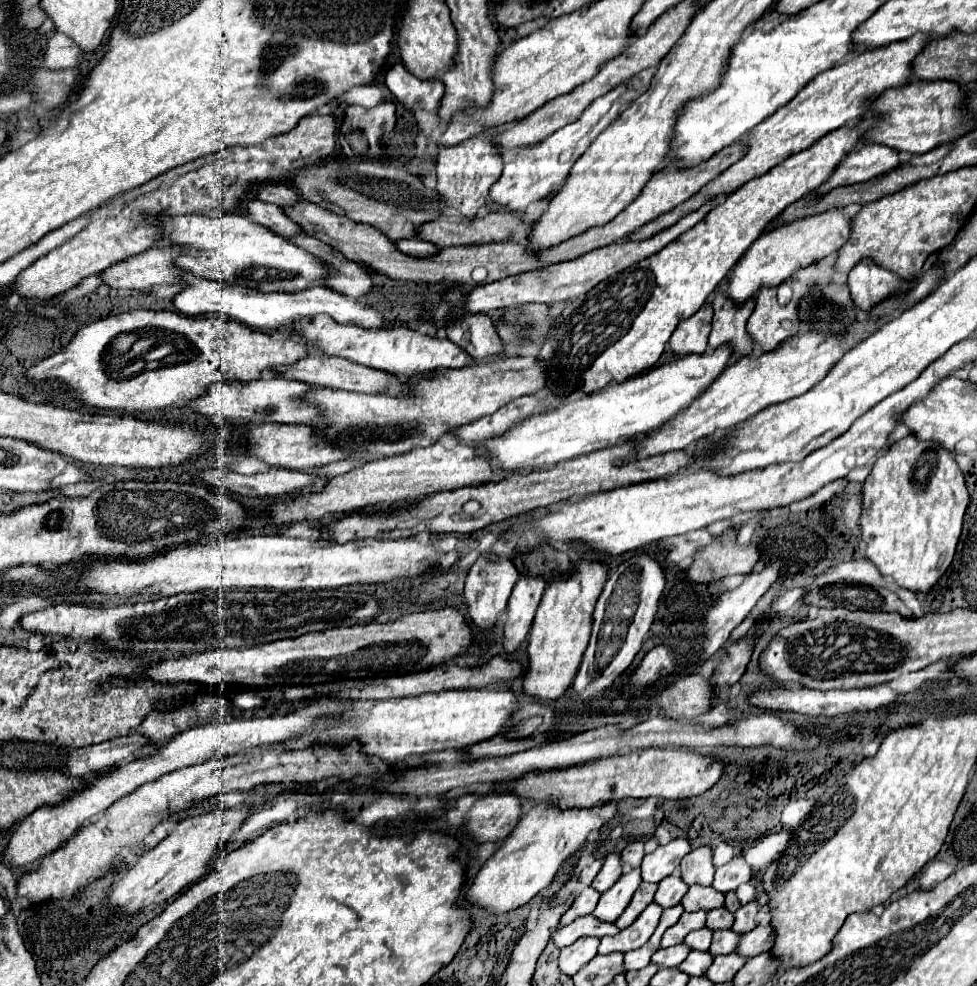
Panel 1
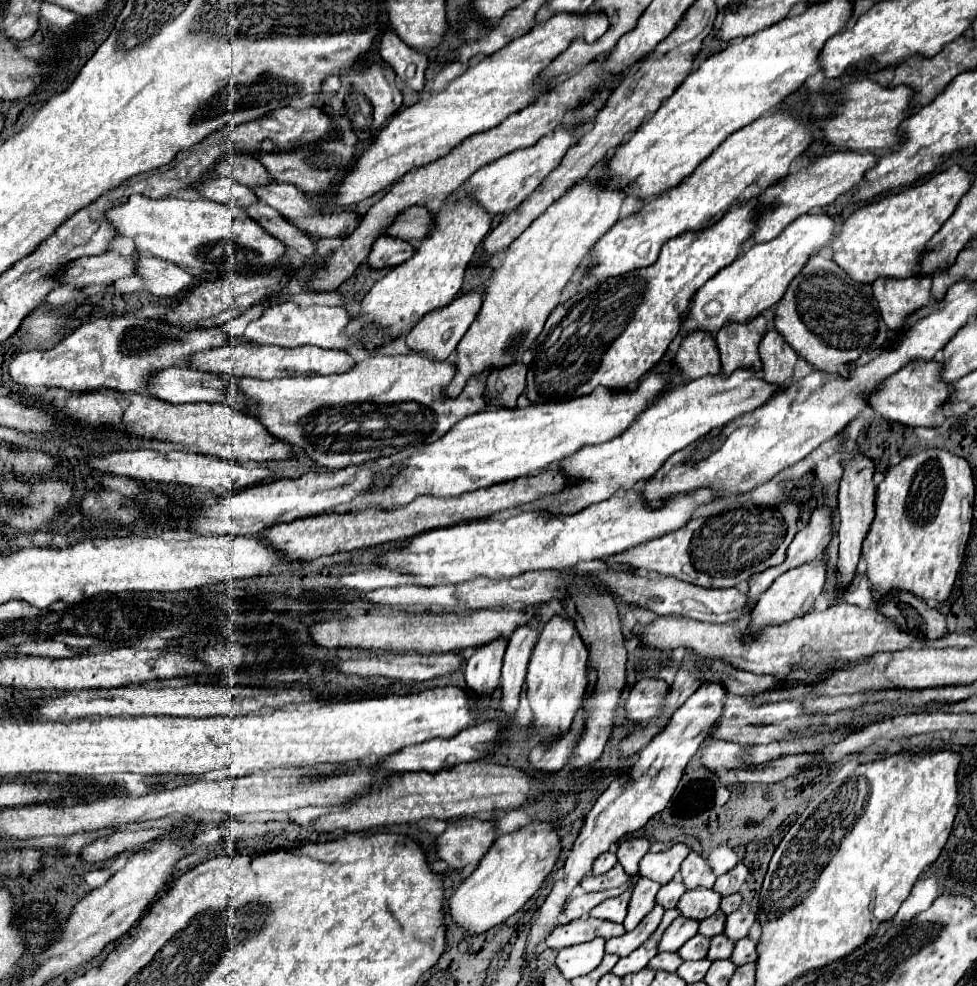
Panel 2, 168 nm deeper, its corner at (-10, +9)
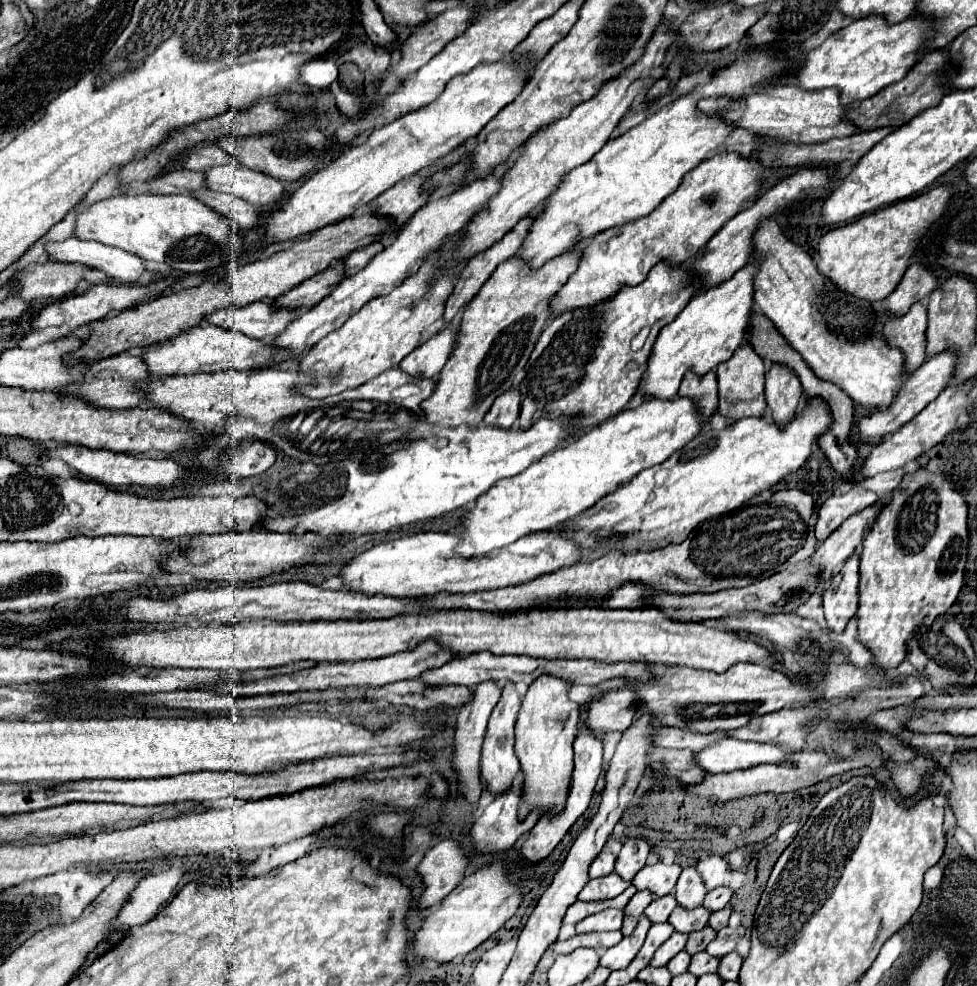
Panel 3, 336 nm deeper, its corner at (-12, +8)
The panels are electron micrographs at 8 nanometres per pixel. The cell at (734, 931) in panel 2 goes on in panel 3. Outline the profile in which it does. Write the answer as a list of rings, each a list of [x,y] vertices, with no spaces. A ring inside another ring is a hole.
[[[743,926],[741,928],[737,928],[735,932],[731,932],[729,928],[723,928],[723,930],[719,930],[717,932],[717,936],[715,936],[715,942],[711,942],[705,950],[707,950],[707,954],[711,954],[711,956],[715,956],[715,958],[721,958],[721,956],[725,956],[725,954],[729,954],[733,948],[735,948],[735,944],[737,944],[737,938],[739,936],[743,936]]]

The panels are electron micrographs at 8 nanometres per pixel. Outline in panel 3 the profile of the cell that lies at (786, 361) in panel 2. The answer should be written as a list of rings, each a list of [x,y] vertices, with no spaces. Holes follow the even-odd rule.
[[[773,364],[765,378],[765,396],[769,406],[769,416],[777,426],[787,426],[795,414],[801,400],[801,384],[793,370]]]

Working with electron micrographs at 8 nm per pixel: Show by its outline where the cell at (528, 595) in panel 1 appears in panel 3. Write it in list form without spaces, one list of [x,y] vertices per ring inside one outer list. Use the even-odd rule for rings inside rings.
[[[505,686],[501,692],[501,700],[489,718],[487,734],[485,734],[483,748],[481,748],[481,776],[487,782],[487,790],[495,796],[499,796],[507,788],[511,788],[513,778],[519,772],[519,760],[515,758],[515,752],[513,752],[515,720],[517,720],[519,708],[521,708],[521,696],[517,694],[517,686]]]

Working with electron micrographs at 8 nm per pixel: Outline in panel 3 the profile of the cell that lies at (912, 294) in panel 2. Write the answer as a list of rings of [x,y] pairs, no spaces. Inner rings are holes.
[[[913,304],[903,318],[885,318],[885,342],[903,352],[907,374],[913,374],[925,360],[925,330],[927,312],[921,304]]]

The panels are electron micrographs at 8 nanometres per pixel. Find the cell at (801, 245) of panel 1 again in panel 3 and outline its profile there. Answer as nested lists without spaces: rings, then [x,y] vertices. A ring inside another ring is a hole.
[[[749,262],[745,268],[735,272],[733,278],[719,284],[717,288],[697,292],[689,300],[685,310],[659,332],[657,342],[647,360],[647,370],[637,388],[639,394],[671,400],[677,396],[685,372],[693,370],[693,374],[703,376],[733,356],[735,348],[739,348],[745,340],[745,330],[753,306],[755,270],[757,264]]]

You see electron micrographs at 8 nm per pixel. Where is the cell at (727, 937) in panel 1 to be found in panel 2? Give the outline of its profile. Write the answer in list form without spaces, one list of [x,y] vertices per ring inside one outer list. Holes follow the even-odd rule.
[[[721,933],[721,935],[717,935],[717,937],[711,939],[711,947],[709,947],[707,957],[709,957],[711,961],[729,959],[731,953],[733,953],[733,945],[735,945],[735,943],[733,943],[725,933]]]

